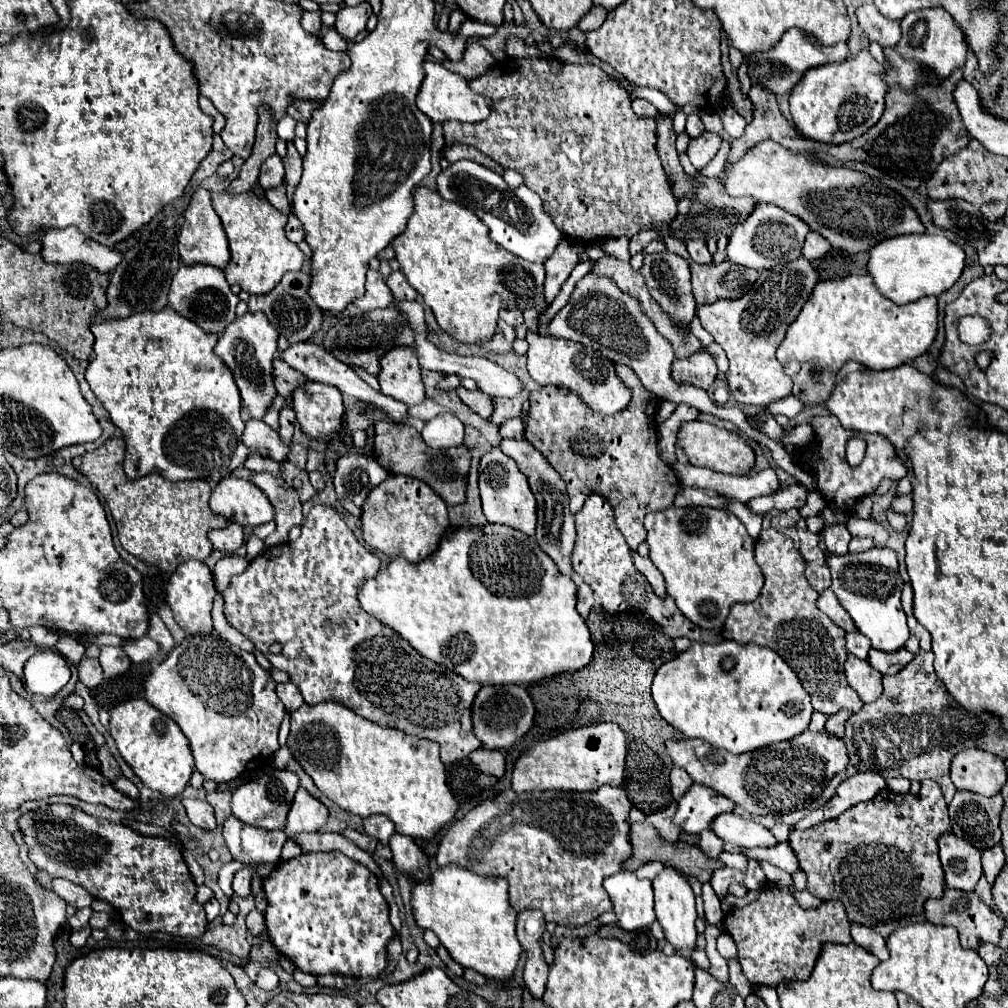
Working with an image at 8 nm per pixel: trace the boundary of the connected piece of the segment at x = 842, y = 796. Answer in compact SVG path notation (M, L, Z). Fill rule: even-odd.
M873 771L853 775L853 777L849 777L849 779L845 779L837 785L835 795L823 807L805 815L795 827L797 829L815 827L821 821L827 821L827 819L833 819L833 817L841 815L845 809L853 807L855 803L873 799L881 789L885 789L885 779L881 775L877 775ZM843 783L845 783L845 787L843 787Z

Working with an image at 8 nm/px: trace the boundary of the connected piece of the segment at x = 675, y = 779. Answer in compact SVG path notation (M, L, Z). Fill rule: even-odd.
M673 767L673 769L671 769L671 793L673 793L675 799L683 797L685 791L687 791L691 785L693 785L693 781L689 779L689 775L687 775L683 769L679 769L679 767Z

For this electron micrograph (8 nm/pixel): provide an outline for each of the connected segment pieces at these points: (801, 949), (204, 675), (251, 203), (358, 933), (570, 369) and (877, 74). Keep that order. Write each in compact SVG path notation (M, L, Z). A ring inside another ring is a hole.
M763 889L757 901L727 913L723 925L737 943L745 977L753 985L767 987L789 979L807 979L825 943L851 943L851 923L841 901L823 901L817 909L803 909L787 891Z
M189 635L177 647L173 647L165 661L153 667L151 675L145 681L145 699L179 725L179 729L191 743L197 771L201 771L205 779L211 779L215 783L229 783L245 771L267 765L273 753L279 749L277 735L285 715L285 707L275 693L275 685L277 683L273 681L271 673L267 673L255 661L253 653L243 651L221 639L201 639Z
M219 193L219 195L213 197L213 209L221 217L223 229L225 229L227 239L229 239L231 261L223 269L229 285L239 285L249 295L265 295L281 281L281 277L285 273L299 271L303 267L303 261L305 261L303 251L295 243L291 243L285 237L285 231L283 231L283 227L287 223L287 217L283 213L279 213L267 199L259 199L255 193L245 193L245 195L239 195L239 197L229 197L227 193Z
M337 851L303 853L299 857L279 861L269 877L263 879L267 897L265 925L269 941L285 955L297 969L313 975L349 975L349 977L377 977L389 965L389 943L399 939L399 931L389 923L389 905L379 891L379 879L365 869L365 865L351 861Z
M527 331L527 343L527 369L539 385L563 385L579 393L581 399L585 399L599 413L617 413L625 407L625 403L629 403L631 391L627 391L615 375L613 361L605 359L591 345L581 345L553 335L537 335L533 331Z
M863 49L857 57L849 57L843 63L821 65L809 69L789 95L791 117L801 135L821 143L845 143L861 137L871 129L885 111L885 69L877 59Z

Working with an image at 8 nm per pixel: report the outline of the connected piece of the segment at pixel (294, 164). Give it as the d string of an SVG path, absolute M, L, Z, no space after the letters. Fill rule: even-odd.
M293 141L287 143L287 155L283 157L283 165L285 165L285 183L297 187L301 181L301 155L297 153Z

